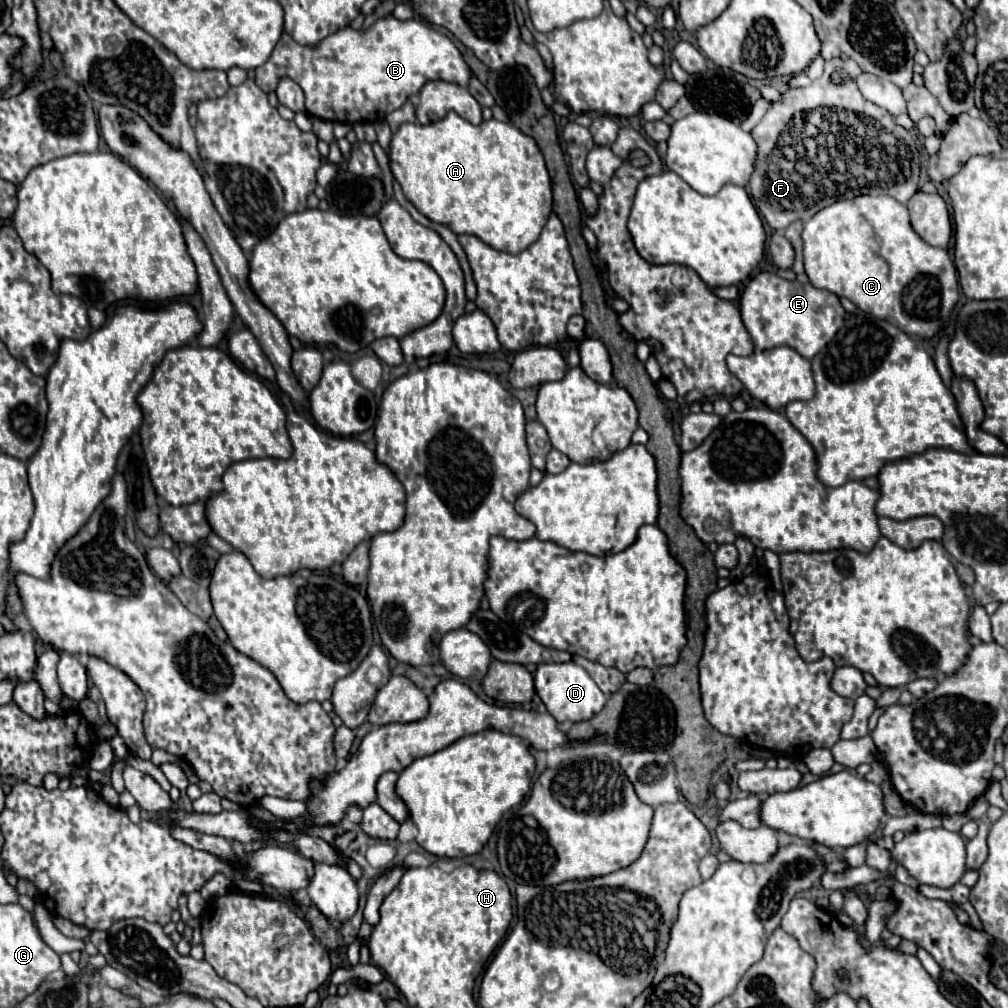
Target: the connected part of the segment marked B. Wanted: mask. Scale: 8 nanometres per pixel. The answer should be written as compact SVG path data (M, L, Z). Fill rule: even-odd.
M386 16L374 22L368 30L352 30L350 26L346 26L344 30L338 30L336 34L324 38L316 48L302 46L284 32L268 62L256 68L256 84L268 94L276 88L282 76L290 76L296 84L300 84L306 98L306 112L310 116L330 122L354 124L360 120L382 120L386 114L398 110L412 94L418 94L420 88L430 80L446 80L460 86L468 86L472 70L468 68L460 50L448 36L440 34L438 30L426 26L416 18L400 22L394 16Z

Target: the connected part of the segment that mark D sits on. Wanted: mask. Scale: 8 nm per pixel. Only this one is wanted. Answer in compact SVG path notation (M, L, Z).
M574 662L538 664L538 670L534 672L534 688L536 688L536 694L540 696L540 700L544 702L546 710L556 718L556 722L588 720L588 718L596 716L606 704L606 696L596 686L596 682L590 678L590 674Z

